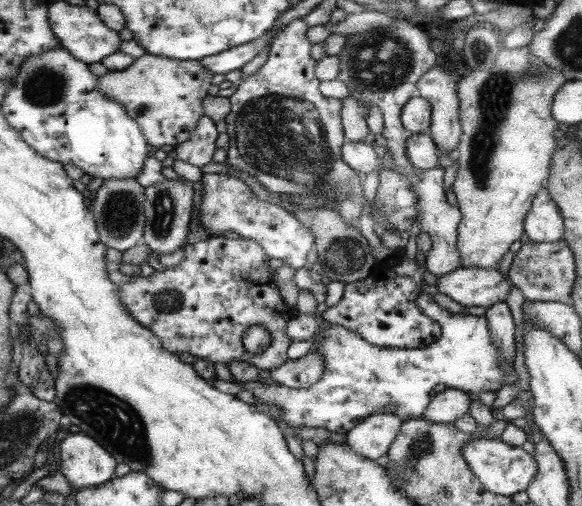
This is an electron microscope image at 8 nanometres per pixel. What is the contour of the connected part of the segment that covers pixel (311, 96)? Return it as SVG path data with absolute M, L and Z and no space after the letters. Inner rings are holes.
M304 19L293 20L290 24L286 25L284 30L280 30L278 34L270 42L270 54L268 54L267 62L249 78L243 79L240 85L236 86L236 90L232 96L230 96L230 106L231 110L229 114L225 117L225 121L228 125L229 142L225 145L227 150L227 160L234 168L238 170L243 170L248 172L250 176L254 176L266 191L274 192L274 194L288 194L288 195L306 195L306 193L318 193L324 187L330 187L330 193L334 195L333 202L335 202L335 210L338 211L341 218L344 219L346 224L352 224L356 227L355 221L362 214L364 203L366 202L365 195L363 194L363 182L360 178L359 173L357 173L353 168L350 168L344 159L342 158L342 148L343 144L347 141L345 139L345 134L343 132L341 124L341 110L342 101L336 98L328 98L328 96L322 96L319 90L319 85L321 81L315 76L315 66L316 60L312 58L312 42L308 38L307 32L309 29L309 24Z

